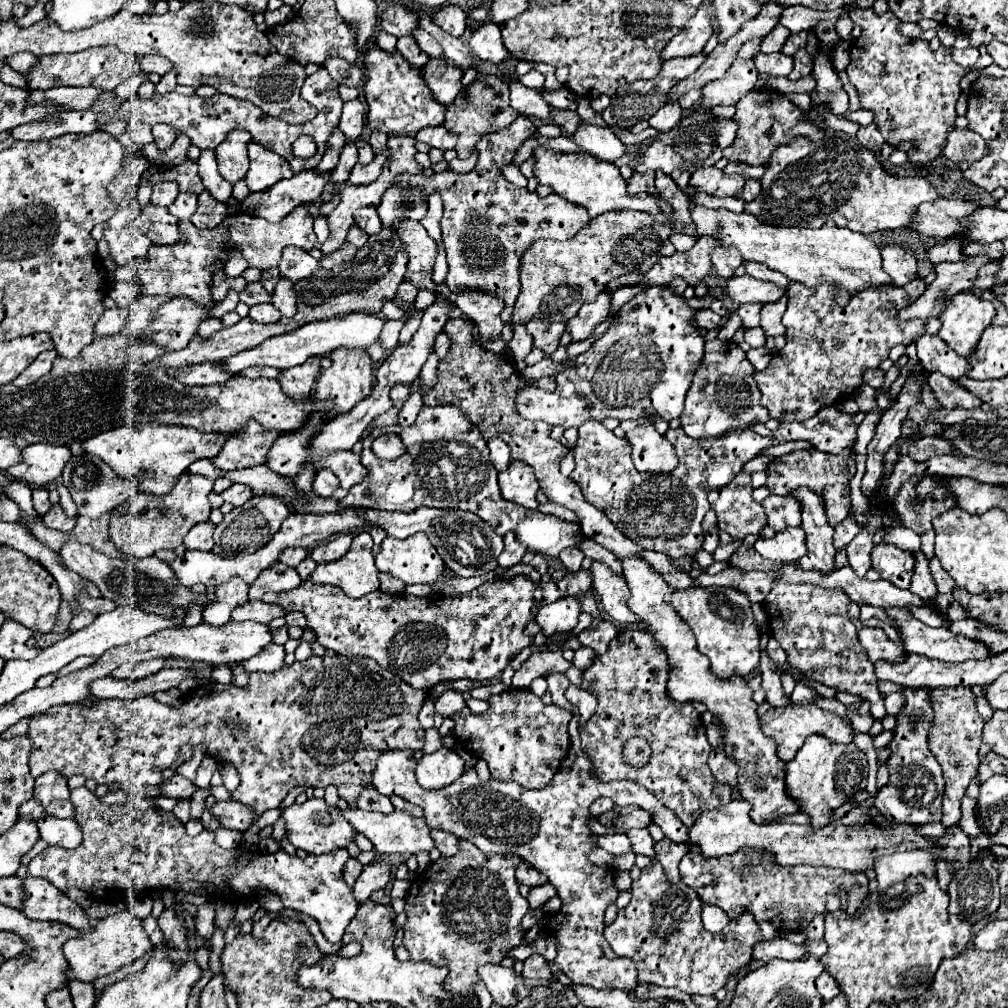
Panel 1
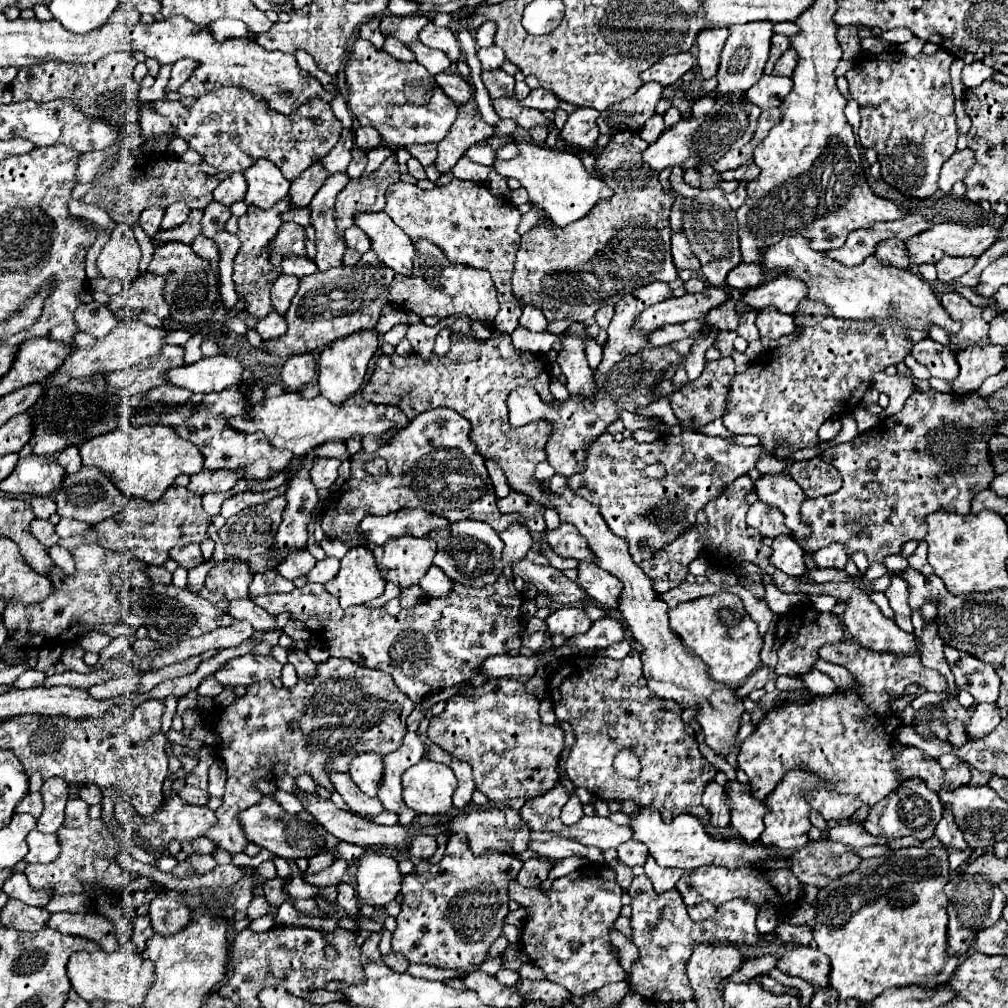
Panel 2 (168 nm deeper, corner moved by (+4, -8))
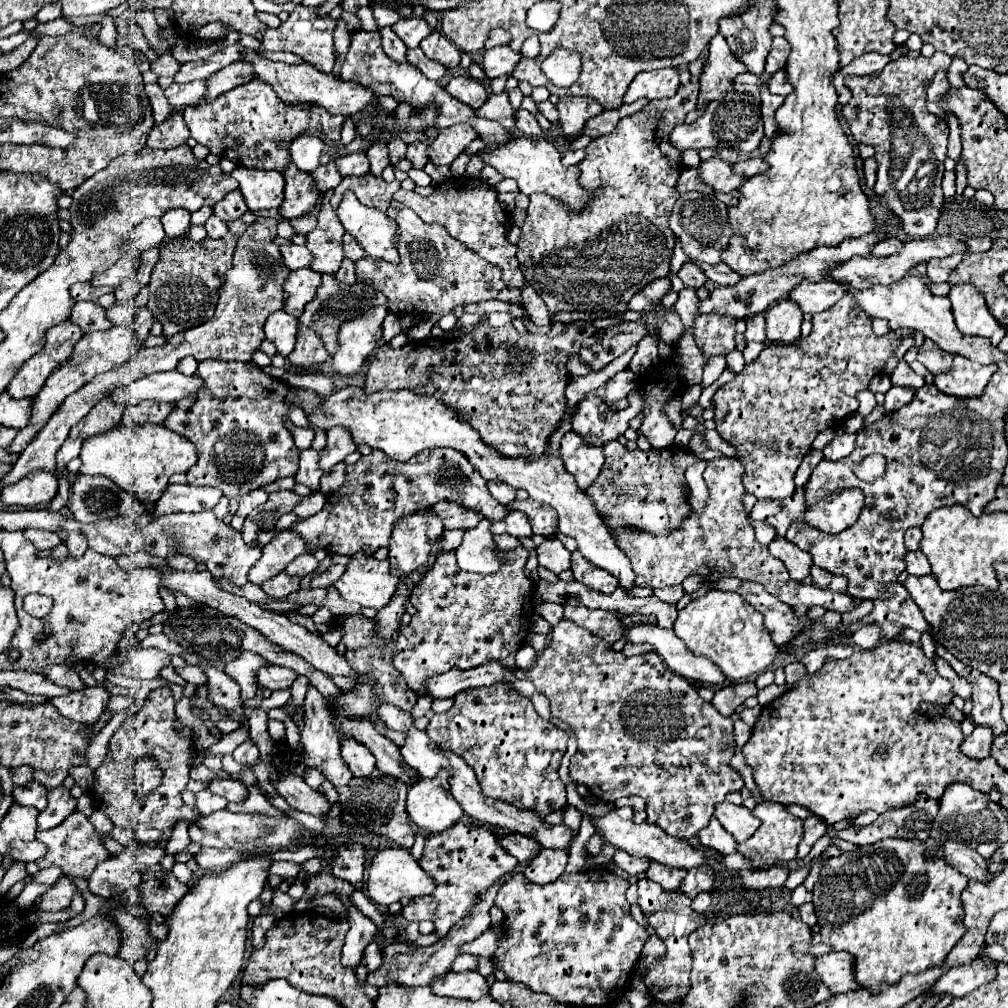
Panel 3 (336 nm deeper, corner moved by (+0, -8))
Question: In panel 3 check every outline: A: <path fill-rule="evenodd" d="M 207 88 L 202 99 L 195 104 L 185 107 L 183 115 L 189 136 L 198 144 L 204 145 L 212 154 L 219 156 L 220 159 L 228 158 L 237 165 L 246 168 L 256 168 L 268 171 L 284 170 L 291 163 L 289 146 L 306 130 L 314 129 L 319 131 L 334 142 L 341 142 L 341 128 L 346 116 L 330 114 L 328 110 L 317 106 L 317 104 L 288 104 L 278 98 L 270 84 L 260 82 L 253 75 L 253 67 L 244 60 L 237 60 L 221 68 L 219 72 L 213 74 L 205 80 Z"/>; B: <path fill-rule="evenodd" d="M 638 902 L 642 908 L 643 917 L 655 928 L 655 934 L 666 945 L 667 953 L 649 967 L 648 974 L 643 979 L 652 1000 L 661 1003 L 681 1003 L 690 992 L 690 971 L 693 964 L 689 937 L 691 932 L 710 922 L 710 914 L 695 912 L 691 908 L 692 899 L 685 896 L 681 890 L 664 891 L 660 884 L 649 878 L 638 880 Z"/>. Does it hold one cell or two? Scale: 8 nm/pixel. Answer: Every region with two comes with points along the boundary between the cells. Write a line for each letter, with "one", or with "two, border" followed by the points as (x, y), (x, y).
A: two, border (254, 79), (228, 89), (206, 103), (190, 106)
B: one

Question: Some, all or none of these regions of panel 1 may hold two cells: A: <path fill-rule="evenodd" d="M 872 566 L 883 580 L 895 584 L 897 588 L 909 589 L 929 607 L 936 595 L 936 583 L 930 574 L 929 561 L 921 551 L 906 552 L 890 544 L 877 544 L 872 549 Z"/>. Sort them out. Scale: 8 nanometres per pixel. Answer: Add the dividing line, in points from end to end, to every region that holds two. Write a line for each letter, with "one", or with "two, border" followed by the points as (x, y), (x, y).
A: two, border (913, 553), (915, 568), (911, 576), (909, 588)

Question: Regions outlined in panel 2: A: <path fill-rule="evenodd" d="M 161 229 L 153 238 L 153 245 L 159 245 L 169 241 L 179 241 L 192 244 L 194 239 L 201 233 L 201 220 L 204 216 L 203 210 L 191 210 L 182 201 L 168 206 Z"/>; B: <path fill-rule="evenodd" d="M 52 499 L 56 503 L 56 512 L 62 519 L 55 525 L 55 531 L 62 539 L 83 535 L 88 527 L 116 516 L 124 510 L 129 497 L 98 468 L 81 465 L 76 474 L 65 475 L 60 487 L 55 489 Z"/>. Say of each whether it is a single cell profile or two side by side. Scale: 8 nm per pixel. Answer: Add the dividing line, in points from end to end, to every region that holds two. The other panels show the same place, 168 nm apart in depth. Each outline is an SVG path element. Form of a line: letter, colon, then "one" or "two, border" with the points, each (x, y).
A: two, border (191, 210), (187, 215), (187, 219), (181, 224), (170, 229), (161, 229)
B: two, border (62, 517), (71, 517), (83, 521), (89, 526)

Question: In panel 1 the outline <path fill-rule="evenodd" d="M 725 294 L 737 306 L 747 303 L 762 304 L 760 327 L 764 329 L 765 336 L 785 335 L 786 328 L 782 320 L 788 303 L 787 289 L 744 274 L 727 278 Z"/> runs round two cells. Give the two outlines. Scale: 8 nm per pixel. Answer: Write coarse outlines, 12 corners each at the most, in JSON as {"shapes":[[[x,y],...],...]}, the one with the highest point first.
{"shapes":[[[749,274],[727,278],[725,294],[737,306],[769,304],[787,289]],[[787,295],[762,305],[760,327],[766,337],[783,336]]]}

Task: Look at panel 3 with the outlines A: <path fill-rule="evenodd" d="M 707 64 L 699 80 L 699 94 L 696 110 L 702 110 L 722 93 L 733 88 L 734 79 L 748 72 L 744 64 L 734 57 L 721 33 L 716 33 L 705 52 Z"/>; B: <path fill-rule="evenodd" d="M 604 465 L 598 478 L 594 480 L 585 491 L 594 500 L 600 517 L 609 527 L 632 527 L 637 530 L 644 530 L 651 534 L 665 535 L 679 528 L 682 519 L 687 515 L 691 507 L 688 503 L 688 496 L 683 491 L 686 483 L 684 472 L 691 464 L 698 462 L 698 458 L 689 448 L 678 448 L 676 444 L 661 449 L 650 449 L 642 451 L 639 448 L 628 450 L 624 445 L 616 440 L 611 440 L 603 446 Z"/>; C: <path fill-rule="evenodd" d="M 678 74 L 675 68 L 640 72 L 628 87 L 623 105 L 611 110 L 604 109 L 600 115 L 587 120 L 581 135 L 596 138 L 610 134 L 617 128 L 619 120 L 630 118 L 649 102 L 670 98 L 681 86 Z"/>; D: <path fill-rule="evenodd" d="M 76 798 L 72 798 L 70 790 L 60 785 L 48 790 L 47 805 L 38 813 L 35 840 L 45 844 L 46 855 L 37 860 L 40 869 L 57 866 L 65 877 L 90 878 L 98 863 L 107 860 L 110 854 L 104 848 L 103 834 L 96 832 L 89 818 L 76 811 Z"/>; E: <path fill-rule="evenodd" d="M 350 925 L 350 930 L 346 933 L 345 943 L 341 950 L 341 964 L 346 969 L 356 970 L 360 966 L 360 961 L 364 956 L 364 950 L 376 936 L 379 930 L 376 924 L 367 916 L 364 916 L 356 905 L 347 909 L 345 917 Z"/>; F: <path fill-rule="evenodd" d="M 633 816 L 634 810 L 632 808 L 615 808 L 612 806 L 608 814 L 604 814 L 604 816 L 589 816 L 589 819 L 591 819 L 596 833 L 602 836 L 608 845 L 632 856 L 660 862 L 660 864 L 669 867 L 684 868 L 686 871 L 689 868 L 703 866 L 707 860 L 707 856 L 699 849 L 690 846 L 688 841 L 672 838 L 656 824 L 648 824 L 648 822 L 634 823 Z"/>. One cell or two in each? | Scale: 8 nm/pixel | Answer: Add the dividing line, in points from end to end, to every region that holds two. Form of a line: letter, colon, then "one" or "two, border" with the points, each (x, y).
A: one
B: one
C: two, border (650, 101), (644, 97), (639, 97), (630, 103), (623, 104)
D: two, border (75, 811), (55, 826), (37, 830)
E: one
F: one

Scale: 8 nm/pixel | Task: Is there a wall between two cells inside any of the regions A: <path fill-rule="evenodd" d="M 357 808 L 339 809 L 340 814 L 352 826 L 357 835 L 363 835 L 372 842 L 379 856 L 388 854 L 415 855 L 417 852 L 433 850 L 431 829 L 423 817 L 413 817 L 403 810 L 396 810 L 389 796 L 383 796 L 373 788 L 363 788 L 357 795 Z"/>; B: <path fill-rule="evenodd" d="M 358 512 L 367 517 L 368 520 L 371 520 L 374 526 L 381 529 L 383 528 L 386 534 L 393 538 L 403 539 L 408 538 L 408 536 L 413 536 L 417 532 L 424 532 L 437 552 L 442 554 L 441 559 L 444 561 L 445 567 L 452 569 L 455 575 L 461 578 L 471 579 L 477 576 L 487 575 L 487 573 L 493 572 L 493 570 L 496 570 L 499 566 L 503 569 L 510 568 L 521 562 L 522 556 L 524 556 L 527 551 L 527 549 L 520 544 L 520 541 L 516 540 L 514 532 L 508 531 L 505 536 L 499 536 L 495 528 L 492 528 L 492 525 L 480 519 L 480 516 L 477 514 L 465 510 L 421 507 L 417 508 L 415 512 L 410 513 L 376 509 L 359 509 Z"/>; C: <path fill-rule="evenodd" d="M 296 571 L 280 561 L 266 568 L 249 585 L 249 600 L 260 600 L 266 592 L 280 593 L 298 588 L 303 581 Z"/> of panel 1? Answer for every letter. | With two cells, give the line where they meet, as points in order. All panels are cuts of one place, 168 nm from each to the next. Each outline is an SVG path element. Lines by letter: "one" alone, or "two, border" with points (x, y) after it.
A: two, border (357, 807), (362, 810), (380, 811), (382, 813), (390, 813), (394, 808)
B: two, border (503, 536), (504, 547), (498, 556), (499, 565)
C: one

